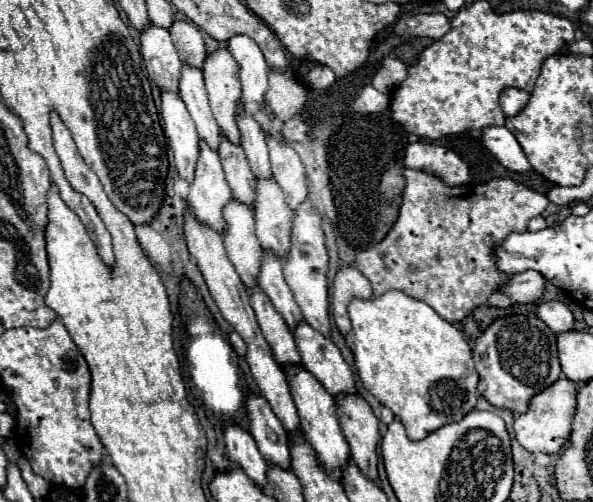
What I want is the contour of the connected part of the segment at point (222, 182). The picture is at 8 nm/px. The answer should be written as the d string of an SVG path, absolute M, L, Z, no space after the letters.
M199 139L199 161L195 177L189 185L189 203L195 211L197 221L211 225L215 231L223 231L223 205L233 197L227 185L219 153L213 151L203 139Z

